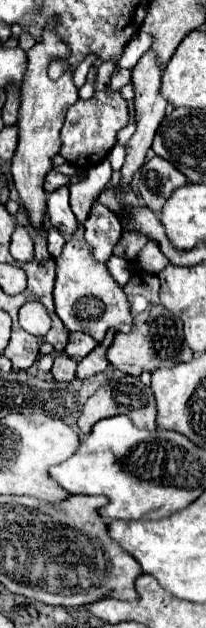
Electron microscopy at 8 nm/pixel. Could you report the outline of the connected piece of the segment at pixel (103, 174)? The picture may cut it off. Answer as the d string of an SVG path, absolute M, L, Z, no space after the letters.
M101 161L97 169L93 169L93 177L89 175L85 181L71 185L71 211L75 213L77 221L83 223L91 209L91 203L99 197L101 189L111 179L111 165L109 161Z

